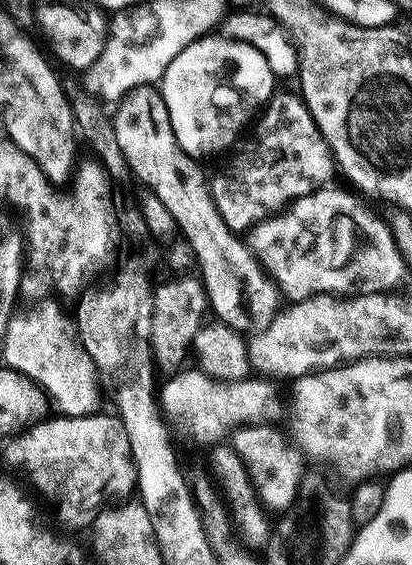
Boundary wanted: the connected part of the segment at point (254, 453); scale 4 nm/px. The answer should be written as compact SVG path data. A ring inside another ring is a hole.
M260 424L245 426L234 431L231 437L231 446L241 456L247 465L250 481L255 489L255 495L266 510L281 513L295 502L299 483L305 474L304 456L295 445L277 430L276 426Z

